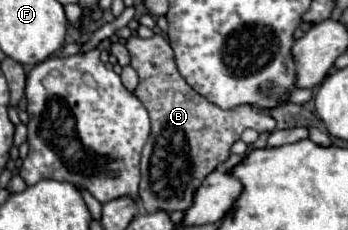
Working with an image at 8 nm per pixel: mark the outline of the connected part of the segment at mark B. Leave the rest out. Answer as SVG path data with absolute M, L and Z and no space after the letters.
M159 34L153 38L131 36L127 48L131 54L131 66L139 76L135 96L143 102L151 118L151 134L141 154L141 206L149 214L157 210L187 210L193 202L193 192L209 172L229 158L231 146L241 138L243 130L253 128L259 134L271 132L275 120L247 104L223 110L205 100L179 74L173 50Z

